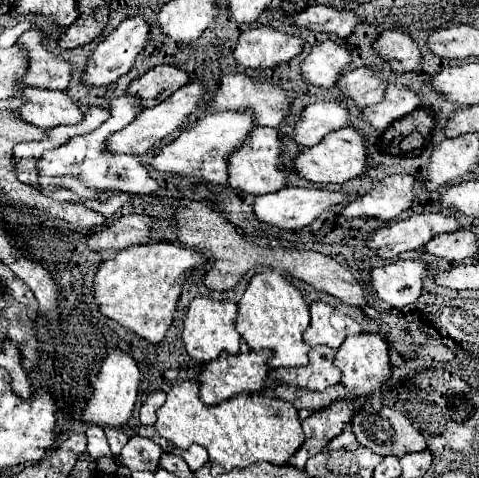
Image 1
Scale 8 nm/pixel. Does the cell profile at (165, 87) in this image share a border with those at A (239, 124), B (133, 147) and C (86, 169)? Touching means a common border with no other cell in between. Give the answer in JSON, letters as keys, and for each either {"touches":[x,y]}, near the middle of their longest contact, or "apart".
{"A":"apart","B":{"touches":[167,97]},"C":{"touches":[135,98]}}

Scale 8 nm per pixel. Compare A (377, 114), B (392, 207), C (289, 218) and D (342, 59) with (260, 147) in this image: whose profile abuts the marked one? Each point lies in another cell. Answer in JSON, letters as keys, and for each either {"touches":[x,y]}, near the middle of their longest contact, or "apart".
{"A":"apart","B":"apart","C":{"touches":[271,192]},"D":"apart"}

